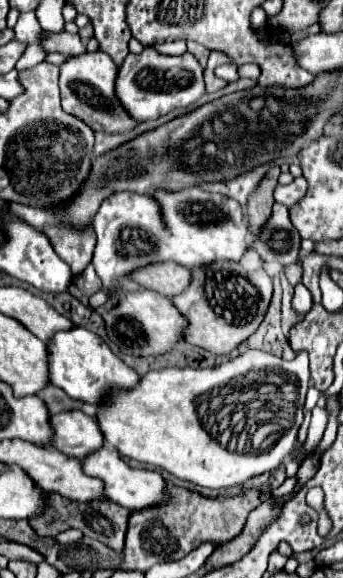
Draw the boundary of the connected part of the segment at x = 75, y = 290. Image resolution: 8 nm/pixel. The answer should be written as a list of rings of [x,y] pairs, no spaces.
[[[89,264],[89,266],[85,268],[85,272],[81,272],[79,276],[73,278],[73,282],[71,282],[71,286],[69,286],[67,292],[69,292],[71,296],[75,296],[77,300],[81,300],[85,306],[89,306],[89,296],[95,294],[95,292],[99,292],[99,290],[101,290],[101,280],[99,280],[99,276],[95,274],[93,266]]]

